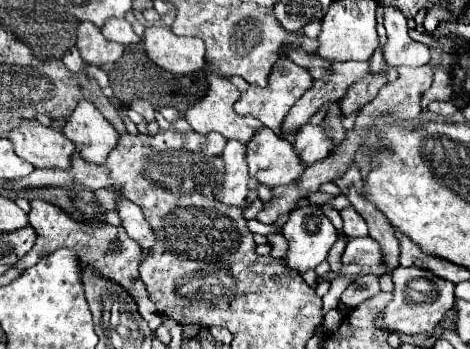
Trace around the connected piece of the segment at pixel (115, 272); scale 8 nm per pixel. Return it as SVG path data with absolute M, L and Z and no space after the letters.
M32 200L30 204L32 204L32 210L30 210L28 218L30 218L30 226L36 230L38 238L36 238L34 248L24 256L24 260L20 260L16 264L18 268L30 268L30 266L38 264L42 256L48 256L48 254L52 254L52 252L56 252L60 248L70 248L80 256L84 266L92 264L102 276L108 276L110 280L124 286L134 296L134 300L138 302L140 314L148 320L148 326L152 330L156 330L162 324L162 316L156 312L154 304L148 298L148 290L146 290L144 282L140 280L138 266L140 266L140 258L142 258L142 248L140 248L140 244L136 244L124 232L122 226L80 222L80 220L72 218L68 212L64 212L62 208L58 208L58 206L50 204L50 202L44 202L44 200Z

